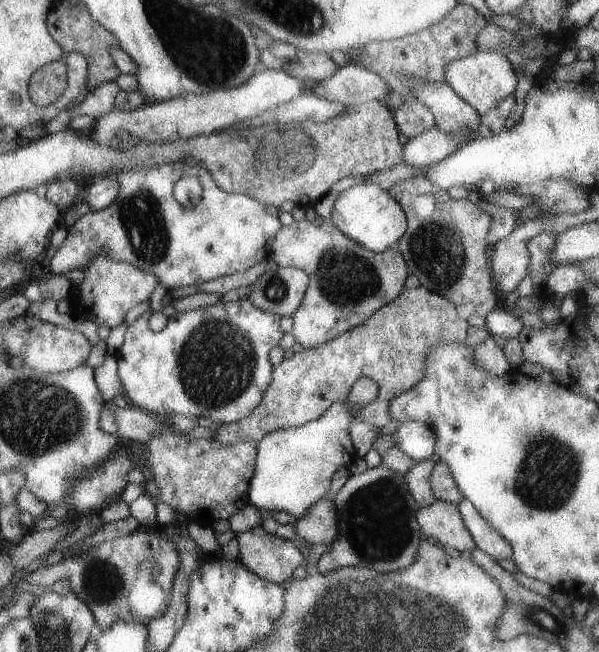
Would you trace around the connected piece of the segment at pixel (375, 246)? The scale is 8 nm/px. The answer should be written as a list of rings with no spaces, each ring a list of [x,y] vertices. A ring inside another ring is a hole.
[[[368,182],[340,192],[334,202],[330,220],[343,235],[375,253],[395,248],[407,229],[407,218],[398,201],[377,184]]]

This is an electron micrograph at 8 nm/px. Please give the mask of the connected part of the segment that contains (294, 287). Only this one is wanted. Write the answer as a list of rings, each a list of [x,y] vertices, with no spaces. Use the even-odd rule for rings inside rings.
[[[279,267],[264,272],[252,285],[249,299],[254,306],[277,314],[292,316],[304,298],[309,276],[296,267]]]

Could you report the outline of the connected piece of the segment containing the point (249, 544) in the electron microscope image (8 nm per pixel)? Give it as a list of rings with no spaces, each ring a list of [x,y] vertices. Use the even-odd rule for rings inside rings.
[[[262,525],[235,535],[239,554],[236,558],[250,572],[276,584],[284,584],[292,572],[305,564],[302,551],[283,539],[268,533]]]

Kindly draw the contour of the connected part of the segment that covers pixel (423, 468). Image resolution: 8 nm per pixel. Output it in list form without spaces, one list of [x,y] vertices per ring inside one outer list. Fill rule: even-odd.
[[[435,458],[421,460],[404,474],[408,490],[419,507],[429,507],[436,500],[429,483],[434,463]]]

